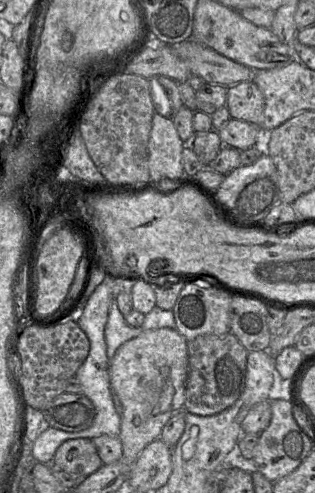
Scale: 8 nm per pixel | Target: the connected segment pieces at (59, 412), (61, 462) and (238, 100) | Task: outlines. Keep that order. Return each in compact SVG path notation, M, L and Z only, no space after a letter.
M62 393L42 410L42 414L52 428L81 432L93 426L97 412L83 393Z
M80 438L63 442L56 450L51 466L61 470L90 476L103 465L91 439Z
M253 81L227 87L226 107L232 119L259 126L264 117L265 98Z

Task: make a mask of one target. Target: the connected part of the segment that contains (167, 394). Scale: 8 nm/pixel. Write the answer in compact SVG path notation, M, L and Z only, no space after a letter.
M148 330L125 342L110 361L109 380L123 407L119 439L123 447L122 461L132 469L143 449L160 438L163 427L175 413L184 410L188 377L188 341L176 330Z

